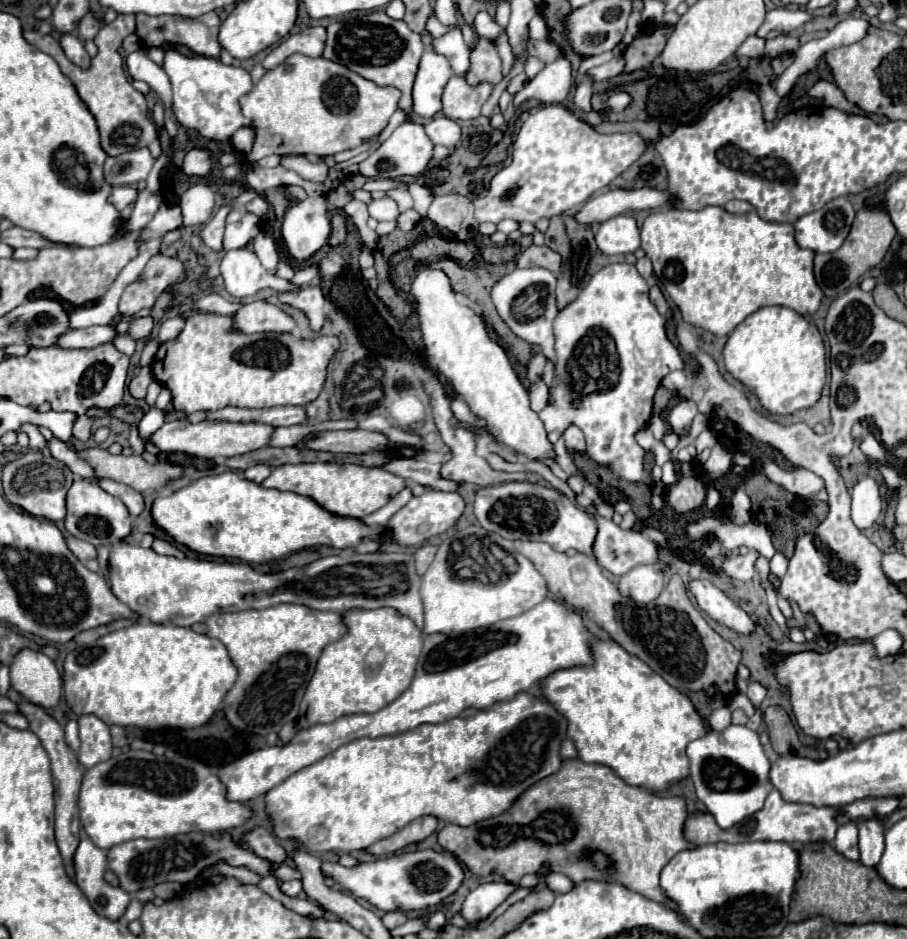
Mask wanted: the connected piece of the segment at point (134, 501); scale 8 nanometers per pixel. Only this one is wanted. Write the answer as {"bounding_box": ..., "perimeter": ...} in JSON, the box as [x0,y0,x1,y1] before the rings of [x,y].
{"bounding_box":[99,480,145,518],"perimeter":[[[99,480],[99,486],[101,486],[105,492],[121,498],[121,502],[127,506],[127,510],[131,512],[133,518],[137,518],[137,516],[143,512],[145,502],[143,502],[141,492],[135,492],[133,488],[125,486],[125,484],[119,484],[119,482],[113,482],[113,480]]]}

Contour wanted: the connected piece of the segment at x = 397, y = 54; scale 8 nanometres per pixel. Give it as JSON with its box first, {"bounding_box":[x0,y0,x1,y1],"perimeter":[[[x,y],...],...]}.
{"bounding_box":[323,10,425,112],"perimeter":[[[377,10],[369,14],[349,16],[341,22],[331,22],[327,26],[327,42],[323,58],[343,64],[349,70],[357,72],[359,76],[377,82],[379,86],[397,86],[403,92],[399,108],[411,112],[413,106],[411,88],[423,50],[425,48],[421,36],[409,30],[409,26],[403,20],[395,20],[387,16],[383,10]]]}

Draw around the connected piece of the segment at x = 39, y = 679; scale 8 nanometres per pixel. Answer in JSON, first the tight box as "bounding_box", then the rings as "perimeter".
{"bounding_box":[9,648,61,708],"perimeter":[[[23,648],[15,654],[9,666],[11,686],[29,702],[43,708],[57,706],[61,698],[61,674],[55,662],[33,648]]]}

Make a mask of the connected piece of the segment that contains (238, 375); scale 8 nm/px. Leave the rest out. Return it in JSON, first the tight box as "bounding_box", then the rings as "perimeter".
{"bounding_box":[153,312,339,414],"perimeter":[[[199,312],[187,318],[177,338],[159,346],[153,358],[153,374],[171,390],[175,410],[191,414],[225,406],[307,406],[319,396],[325,384],[327,364],[339,348],[335,336],[303,340],[287,332],[229,334],[229,326],[229,316]]]}

